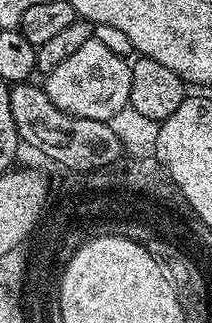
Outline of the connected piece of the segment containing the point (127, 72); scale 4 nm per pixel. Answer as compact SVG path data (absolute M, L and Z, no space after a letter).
M93 36L73 56L69 56L57 68L45 76L45 89L49 100L66 114L89 120L111 122L131 100L131 62L105 48Z

